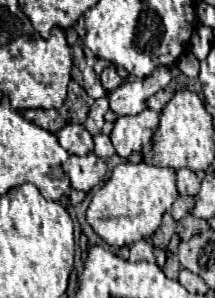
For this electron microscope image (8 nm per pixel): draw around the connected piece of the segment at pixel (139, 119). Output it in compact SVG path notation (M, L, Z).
M144 109L134 117L118 117L110 133L116 153L126 159L132 151L140 151L158 129L158 119L158 113L152 109Z

